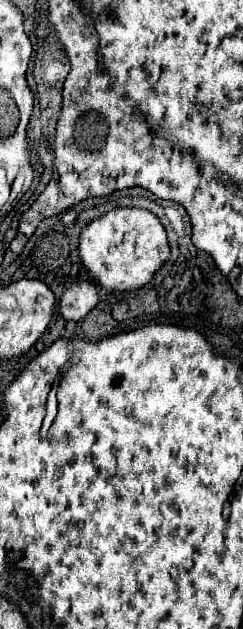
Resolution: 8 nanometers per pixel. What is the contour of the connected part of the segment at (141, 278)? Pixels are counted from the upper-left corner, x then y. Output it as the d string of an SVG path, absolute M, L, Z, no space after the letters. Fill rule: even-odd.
M113 208L81 230L79 258L99 286L121 292L147 284L159 266L169 258L165 228L159 218L141 208Z

